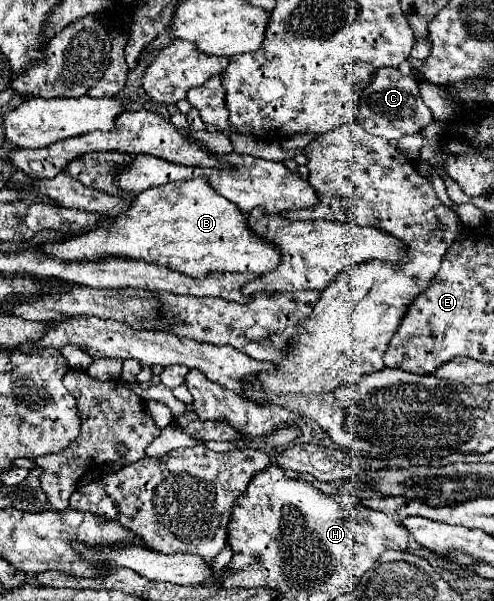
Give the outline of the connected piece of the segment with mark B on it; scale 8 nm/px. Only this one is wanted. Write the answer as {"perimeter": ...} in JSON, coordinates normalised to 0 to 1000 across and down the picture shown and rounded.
{"perimeter":[[[383,298],[342,308],[322,308],[294,314],[273,328],[257,354],[249,361],[229,361],[221,381],[188,381],[176,391],[160,391],[152,398],[87,404],[79,421],[95,428],[111,428],[119,434],[200,434],[209,428],[265,428],[273,434],[306,434],[318,441],[334,441],[342,448],[362,448],[362,454],[379,454],[383,461],[419,461],[427,454],[516,454],[532,458],[549,451],[565,438],[565,418],[549,411],[549,404],[516,394],[496,371],[496,358],[455,328],[431,321],[431,314],[411,298]]]}

